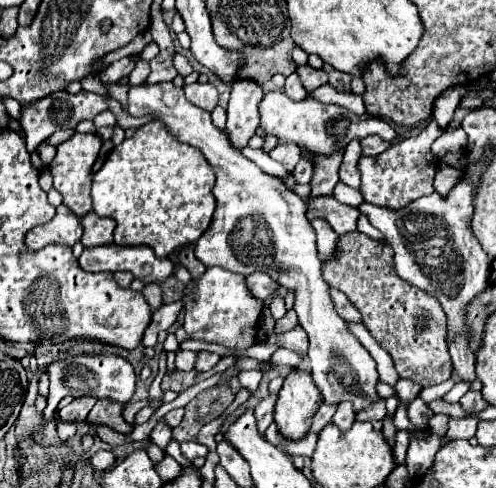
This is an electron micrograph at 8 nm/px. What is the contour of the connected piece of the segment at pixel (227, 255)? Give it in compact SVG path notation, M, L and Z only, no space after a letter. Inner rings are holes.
M173 83L131 87L127 113L131 117L155 115L165 121L169 133L179 137L179 141L201 149L215 169L217 185L213 187L213 195L217 199L217 209L209 229L193 247L195 257L205 267L223 267L239 275L251 275L253 271L267 273L281 287L293 291L293 311L309 337L307 357L311 361L311 375L325 403L341 403L349 399L355 411L359 411L377 401L379 395L375 393L375 385L379 381L379 373L375 361L355 339L331 303L331 287L321 275L315 231L305 217L307 203L289 191L283 181L263 173L253 161L243 157L239 151L233 151L227 135L213 127L211 113L191 105L181 87L175 87Z

